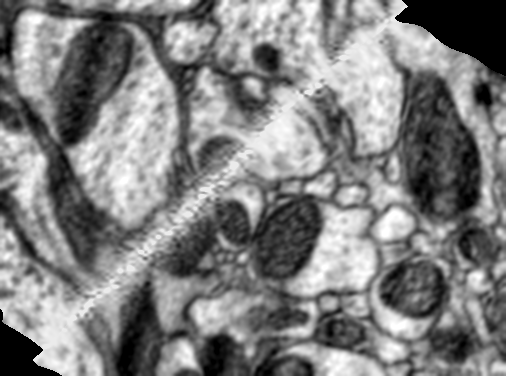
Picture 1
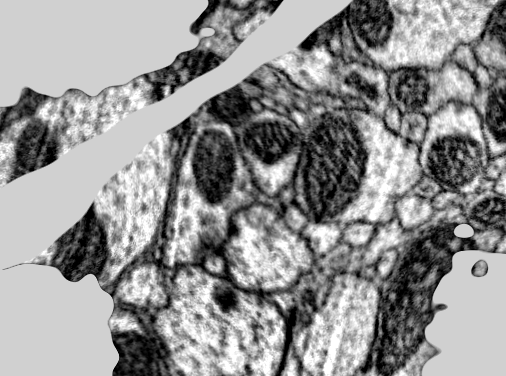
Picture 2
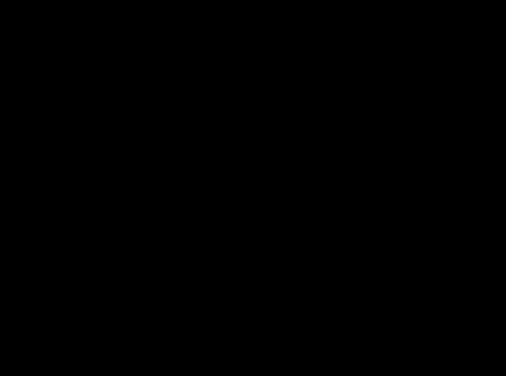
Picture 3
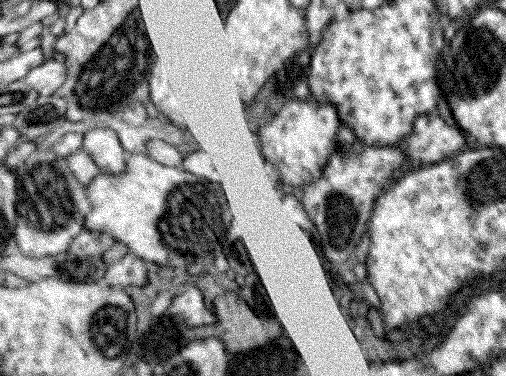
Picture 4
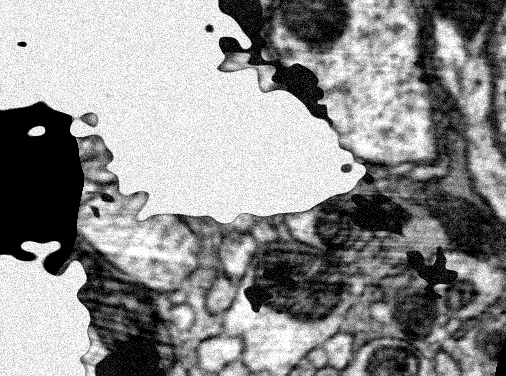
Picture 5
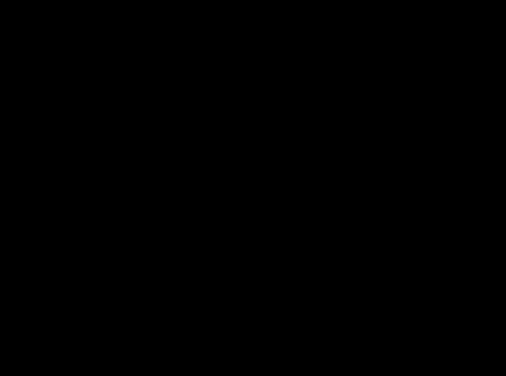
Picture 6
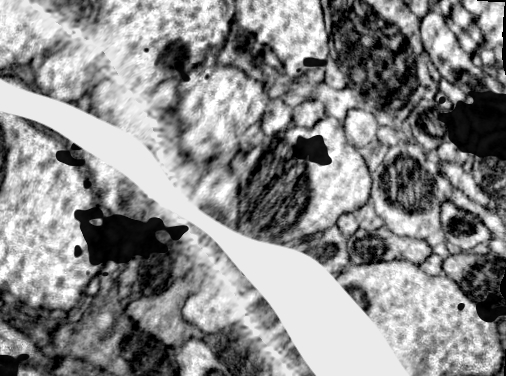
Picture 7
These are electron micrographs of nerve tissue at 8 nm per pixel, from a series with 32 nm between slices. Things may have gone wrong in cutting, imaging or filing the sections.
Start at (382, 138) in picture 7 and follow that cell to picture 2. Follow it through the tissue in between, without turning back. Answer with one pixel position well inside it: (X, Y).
(443, 198)

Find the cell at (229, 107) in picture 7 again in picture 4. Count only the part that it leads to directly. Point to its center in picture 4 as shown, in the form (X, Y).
(299, 140)

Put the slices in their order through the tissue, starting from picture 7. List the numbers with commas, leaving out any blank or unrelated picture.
7, 1, 2, 4, 5

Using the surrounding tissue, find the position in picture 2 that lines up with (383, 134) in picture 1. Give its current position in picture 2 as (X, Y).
(362, 298)

